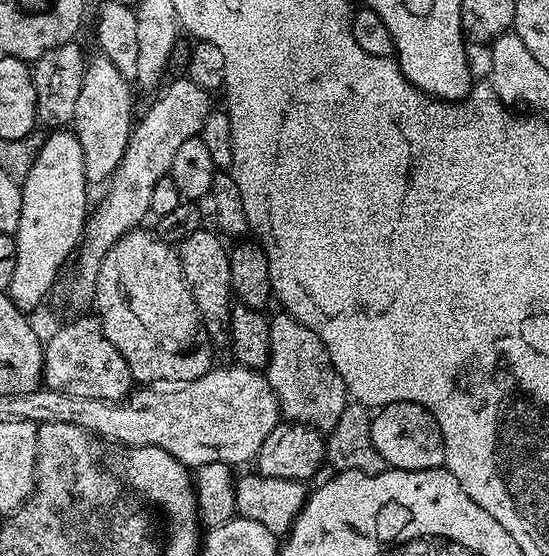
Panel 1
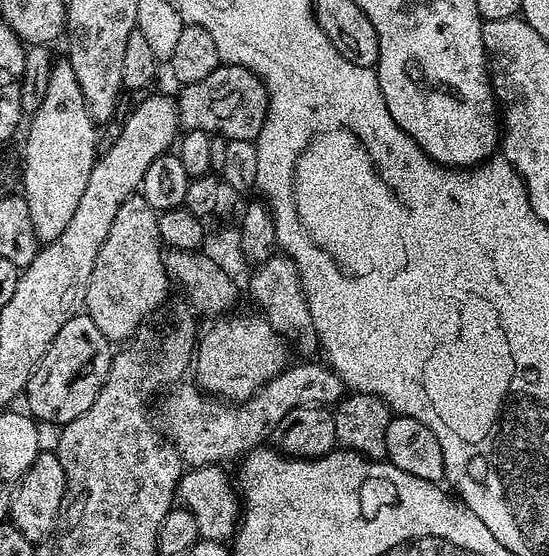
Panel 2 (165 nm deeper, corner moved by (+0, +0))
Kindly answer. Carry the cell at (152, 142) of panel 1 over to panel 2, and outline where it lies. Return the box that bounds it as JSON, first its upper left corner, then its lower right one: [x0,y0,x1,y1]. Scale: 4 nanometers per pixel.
[176,63,268,141]

